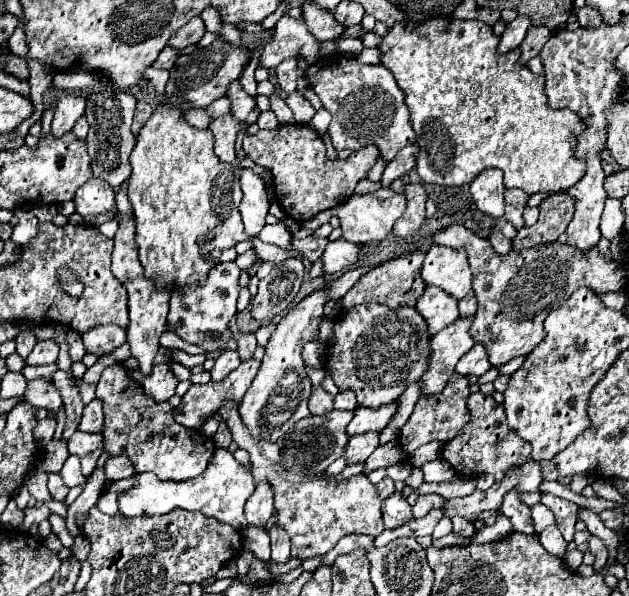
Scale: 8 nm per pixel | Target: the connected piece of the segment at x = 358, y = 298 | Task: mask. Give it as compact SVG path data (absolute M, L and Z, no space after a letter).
M414 250L410 254L404 254L404 256L398 256L394 260L388 260L380 266L374 266L366 276L362 276L350 290L348 294L340 300L344 310L350 310L358 304L364 304L364 302L376 302L376 304L386 304L386 306L416 306L422 290L426 288L422 276L420 276L420 270L422 270L422 262L424 262L424 252L420 250Z

